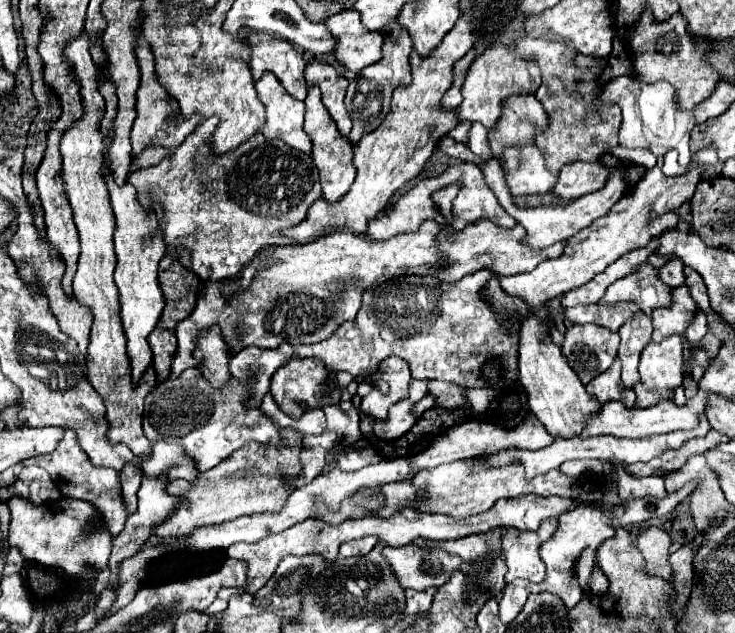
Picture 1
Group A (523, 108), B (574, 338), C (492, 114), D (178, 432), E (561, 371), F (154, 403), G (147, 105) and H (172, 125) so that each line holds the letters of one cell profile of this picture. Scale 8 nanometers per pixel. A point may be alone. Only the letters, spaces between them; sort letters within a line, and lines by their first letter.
A
B
C
D F
E
G H

